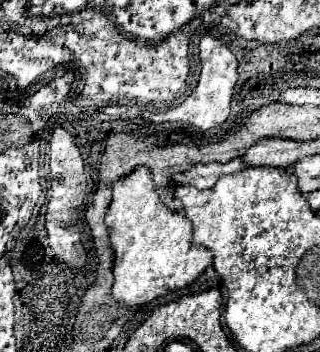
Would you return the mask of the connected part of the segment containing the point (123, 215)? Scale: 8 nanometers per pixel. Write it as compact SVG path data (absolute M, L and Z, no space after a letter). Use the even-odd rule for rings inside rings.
M145 167L135 169L113 185L113 201L105 223L115 251L111 295L125 307L141 307L177 291L195 281L213 263L213 253L209 249L193 245L193 227L185 213L175 213L159 201L151 173Z

